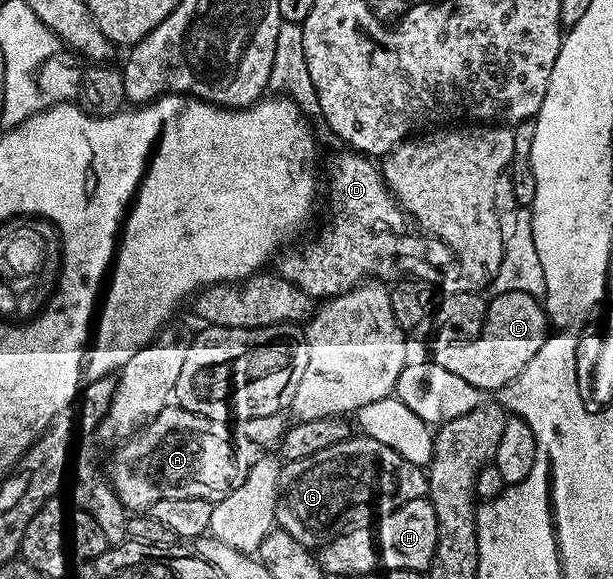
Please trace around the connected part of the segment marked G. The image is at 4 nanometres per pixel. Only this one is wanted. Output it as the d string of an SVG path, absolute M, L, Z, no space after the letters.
M350 437L343 440L339 445L331 445L331 449L323 449L319 453L315 453L311 457L303 457L302 459L290 459L282 466L281 469L281 487L277 490L277 518L276 526L280 530L291 533L291 537L295 537L295 541L299 541L306 549L320 549L326 543L330 543L337 535L344 535L354 525L360 524L368 515L383 516L391 513L395 509L399 509L399 505L407 505L407 501L415 501L416 499L424 499L429 494L429 476L422 468L411 465L411 461L407 461L407 457L399 457L399 453L395 453L395 449L387 449L387 445L379 445L379 441L374 439L366 439L364 437Z

